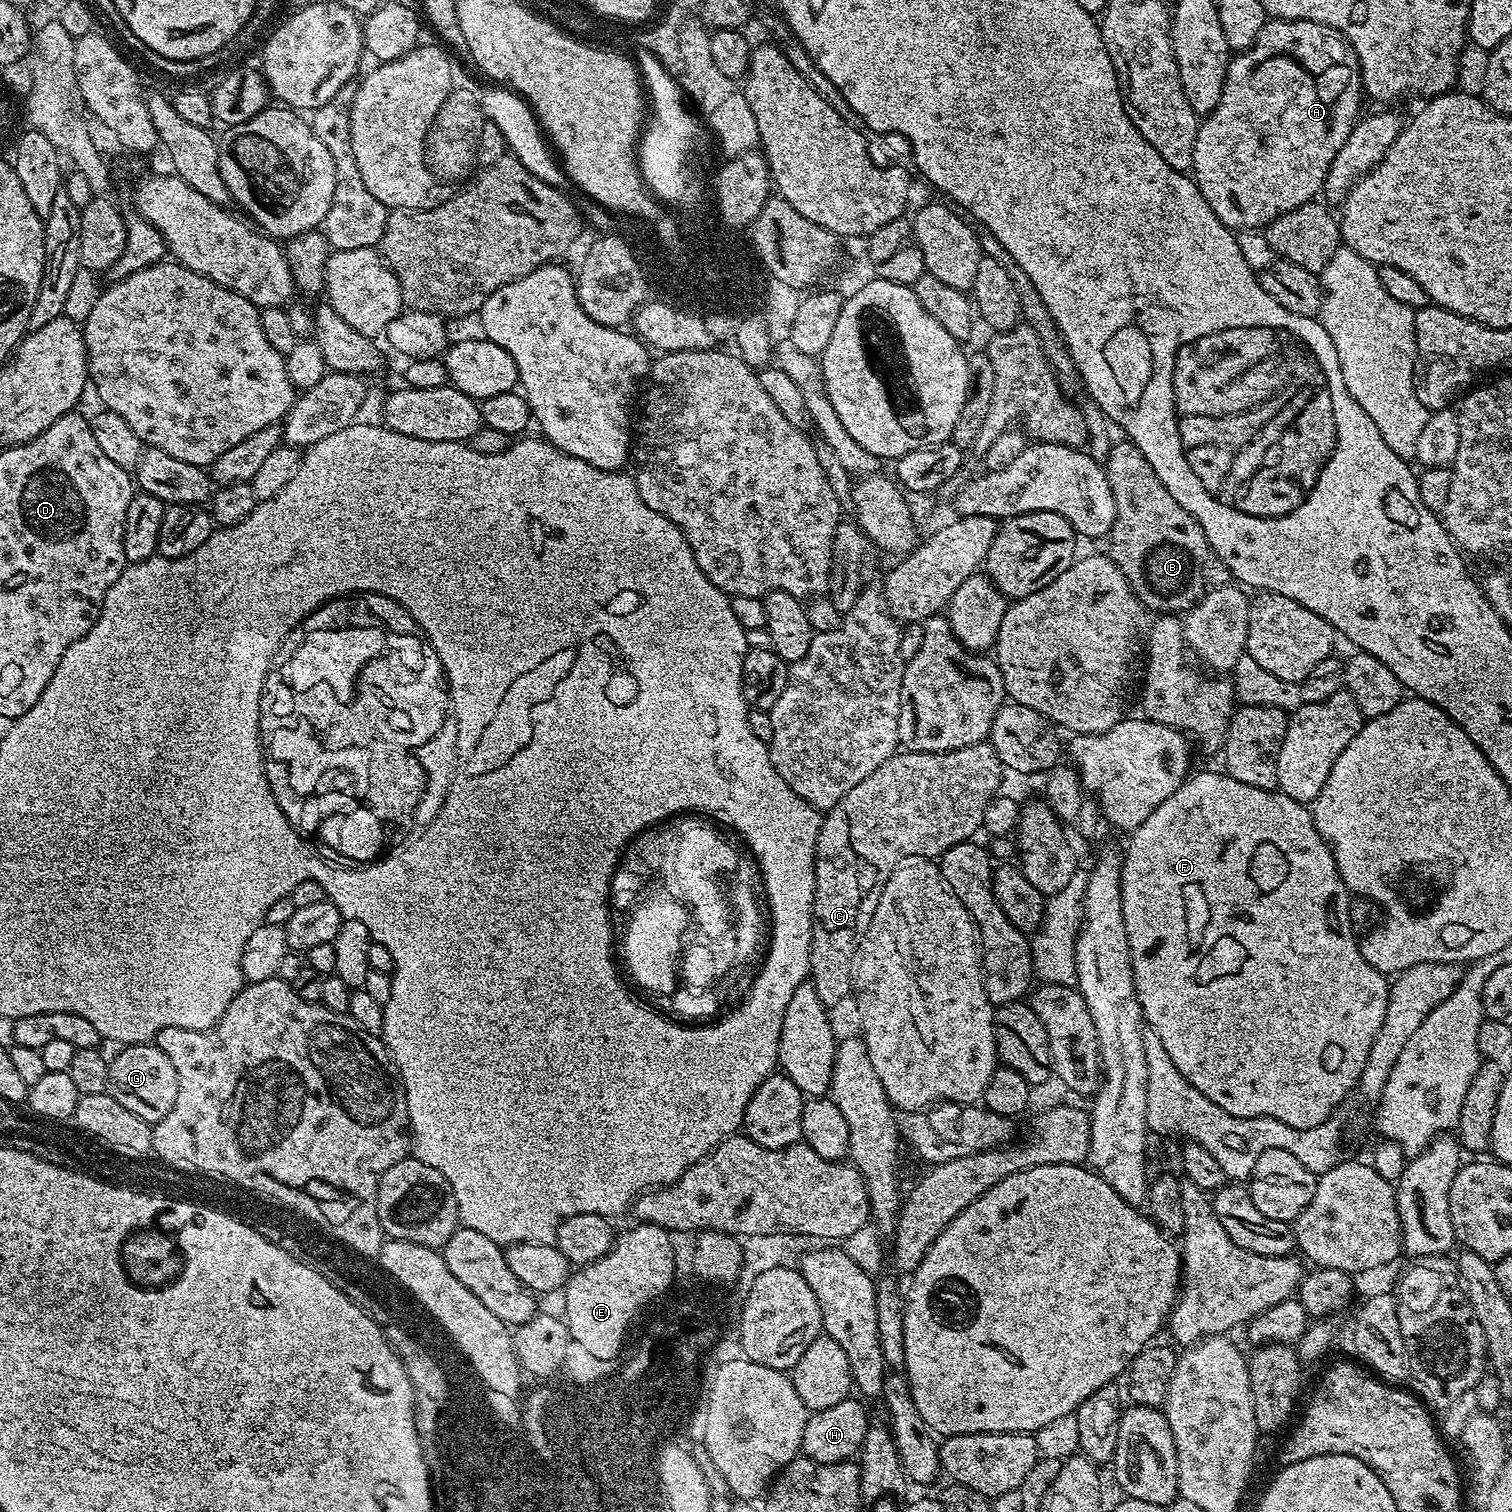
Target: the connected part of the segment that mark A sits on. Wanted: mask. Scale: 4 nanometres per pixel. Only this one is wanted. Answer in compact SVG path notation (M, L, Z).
M1269 19L1262 34L1244 52L1233 55L1228 62L1228 73L1222 86L1221 100L1214 106L1211 113L1200 120L1200 129L1194 142L1194 162L1190 172L1196 181L1198 190L1202 190L1202 198L1214 210L1220 221L1233 230L1260 230L1290 210L1303 204L1313 203L1316 195L1321 195L1324 179L1330 170L1330 162L1334 162L1334 154L1342 150L1346 138L1350 138L1352 128L1361 119L1360 92L1362 96L1362 81L1360 79L1360 63L1350 46L1350 42L1338 30L1325 24L1310 22L1309 20L1278 20Z

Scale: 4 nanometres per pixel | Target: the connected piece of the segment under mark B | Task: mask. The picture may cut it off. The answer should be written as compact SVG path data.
M1117 439L1103 467L1114 496L1114 522L1106 537L1107 555L1130 582L1136 600L1149 613L1187 614L1206 591L1204 560L1210 555L1210 549L1202 526L1185 508L1174 502L1174 494L1170 494L1170 490L1162 486L1162 482L1154 474L1154 466L1146 462L1146 454L1142 454L1142 450L1138 450L1138 446L1134 446L1131 440Z

